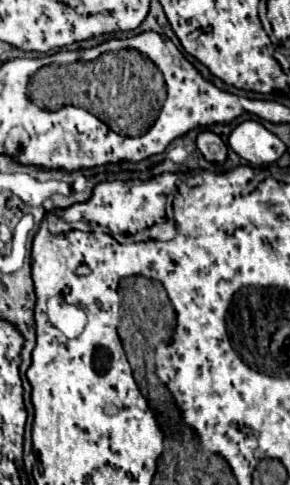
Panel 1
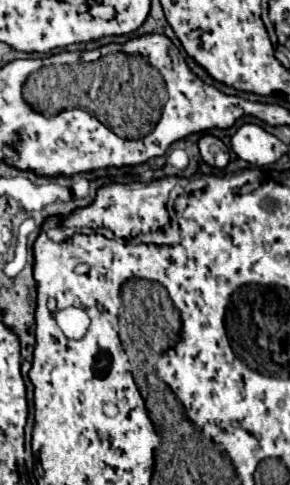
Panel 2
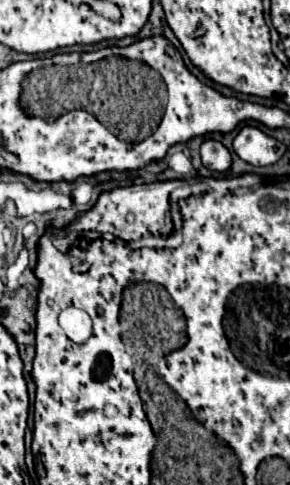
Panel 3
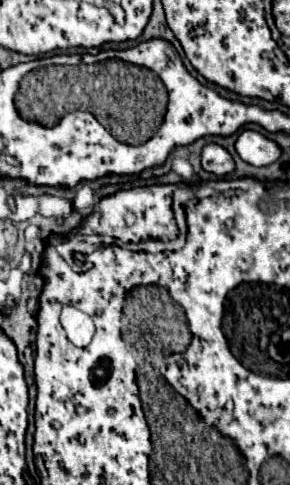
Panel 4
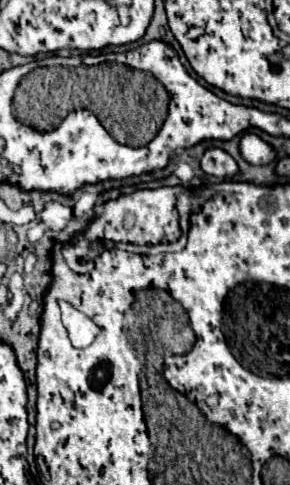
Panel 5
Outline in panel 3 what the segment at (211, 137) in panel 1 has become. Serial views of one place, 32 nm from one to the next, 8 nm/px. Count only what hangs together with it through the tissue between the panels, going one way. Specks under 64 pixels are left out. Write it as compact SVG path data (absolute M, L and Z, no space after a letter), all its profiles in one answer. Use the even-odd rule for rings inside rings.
M204 140L200 144L200 154L202 154L202 164L216 172L226 172L232 164L228 148L216 140Z

